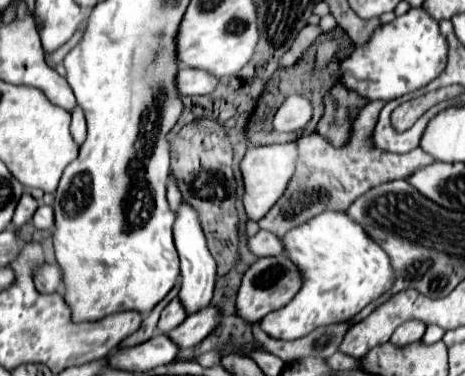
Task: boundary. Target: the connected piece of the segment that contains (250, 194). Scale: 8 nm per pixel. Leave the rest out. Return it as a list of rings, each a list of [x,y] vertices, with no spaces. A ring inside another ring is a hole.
[[[285,143],[285,145],[257,145],[249,147],[241,171],[243,171],[243,181],[245,181],[245,211],[249,219],[259,221],[269,213],[269,209],[275,205],[277,199],[281,199],[281,193],[285,193],[285,185],[289,185],[293,173],[297,167],[297,145],[295,143]]]

